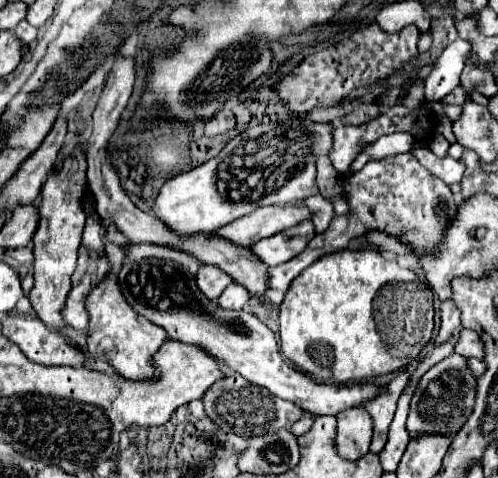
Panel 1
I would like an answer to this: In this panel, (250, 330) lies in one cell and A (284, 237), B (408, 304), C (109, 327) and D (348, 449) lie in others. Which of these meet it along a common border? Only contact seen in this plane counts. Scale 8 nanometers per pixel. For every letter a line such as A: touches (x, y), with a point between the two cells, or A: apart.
A: apart
B: touches (325, 382)
C: touches (135, 310)
D: touches (351, 407)

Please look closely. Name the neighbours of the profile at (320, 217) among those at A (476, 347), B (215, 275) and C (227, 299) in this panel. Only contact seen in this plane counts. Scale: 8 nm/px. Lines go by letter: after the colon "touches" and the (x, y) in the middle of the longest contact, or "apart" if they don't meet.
A: apart
B: apart
C: apart

